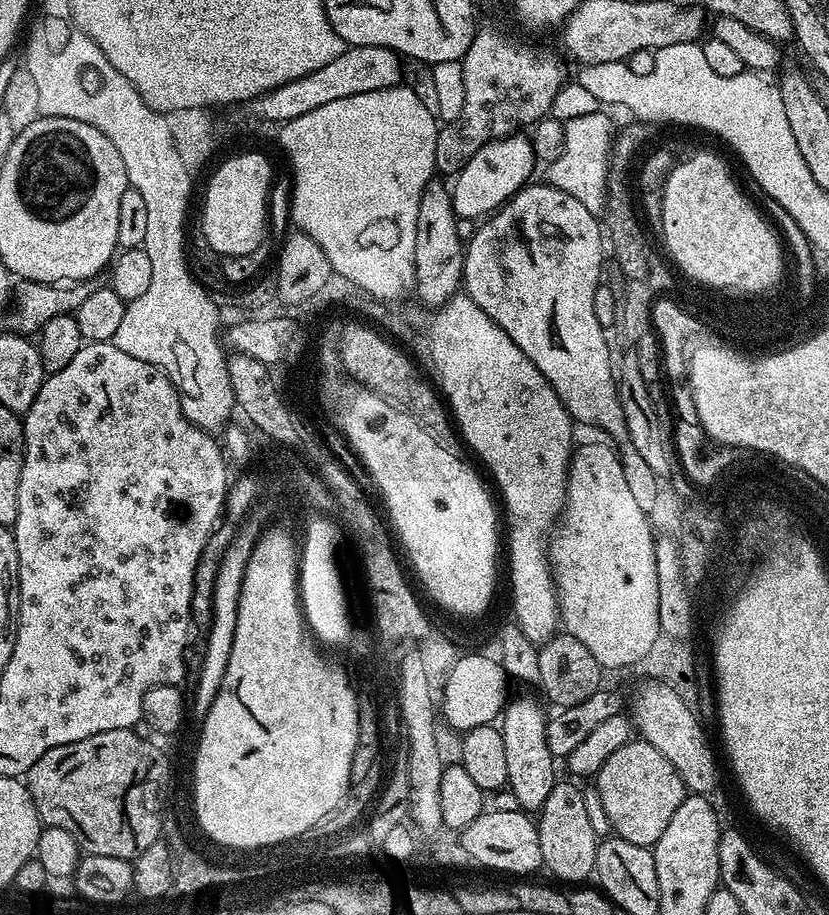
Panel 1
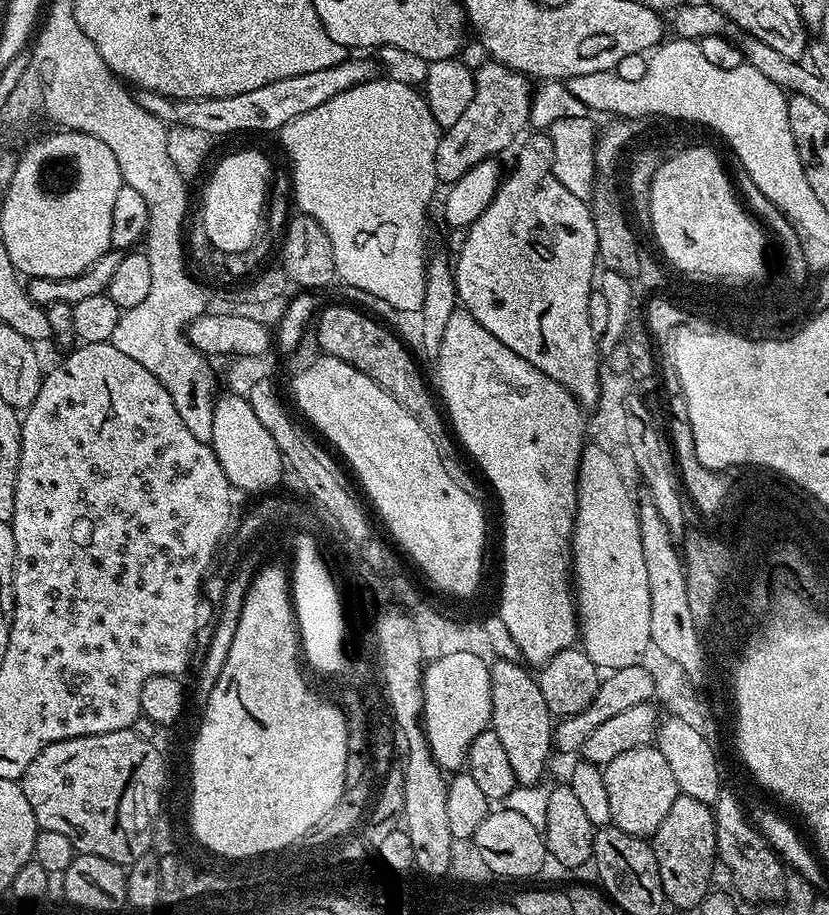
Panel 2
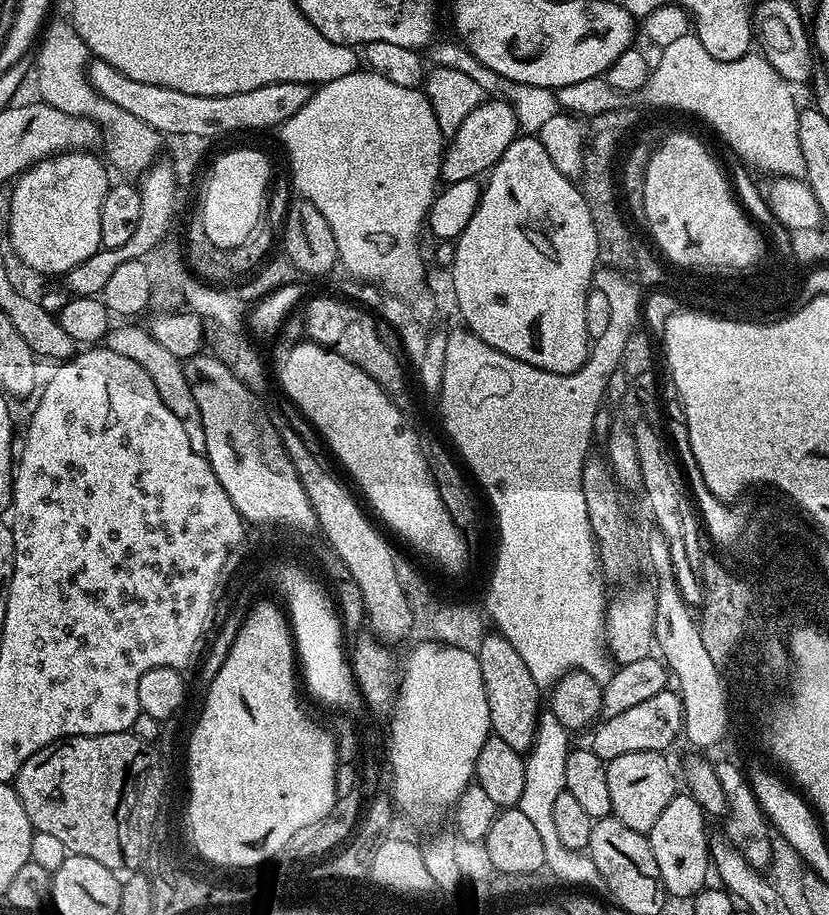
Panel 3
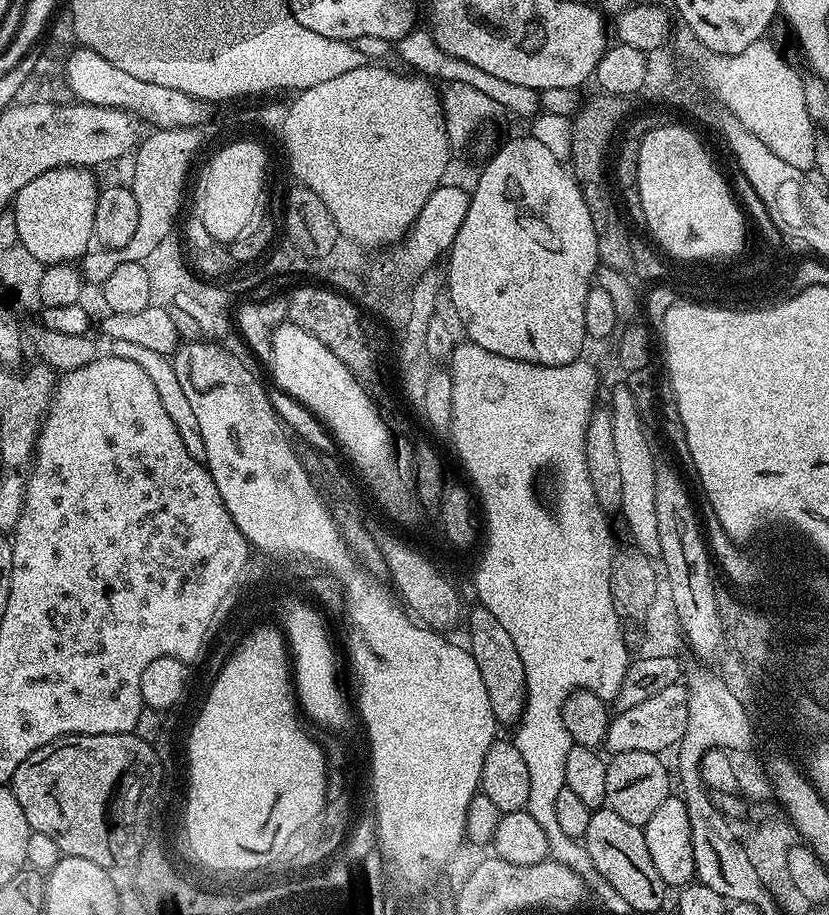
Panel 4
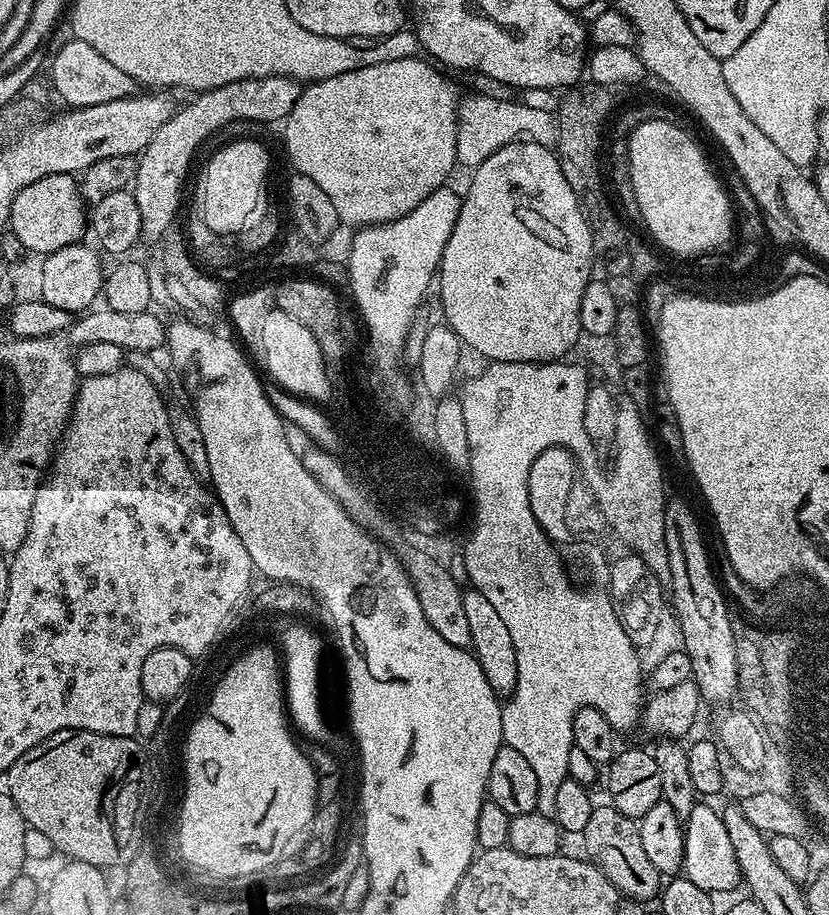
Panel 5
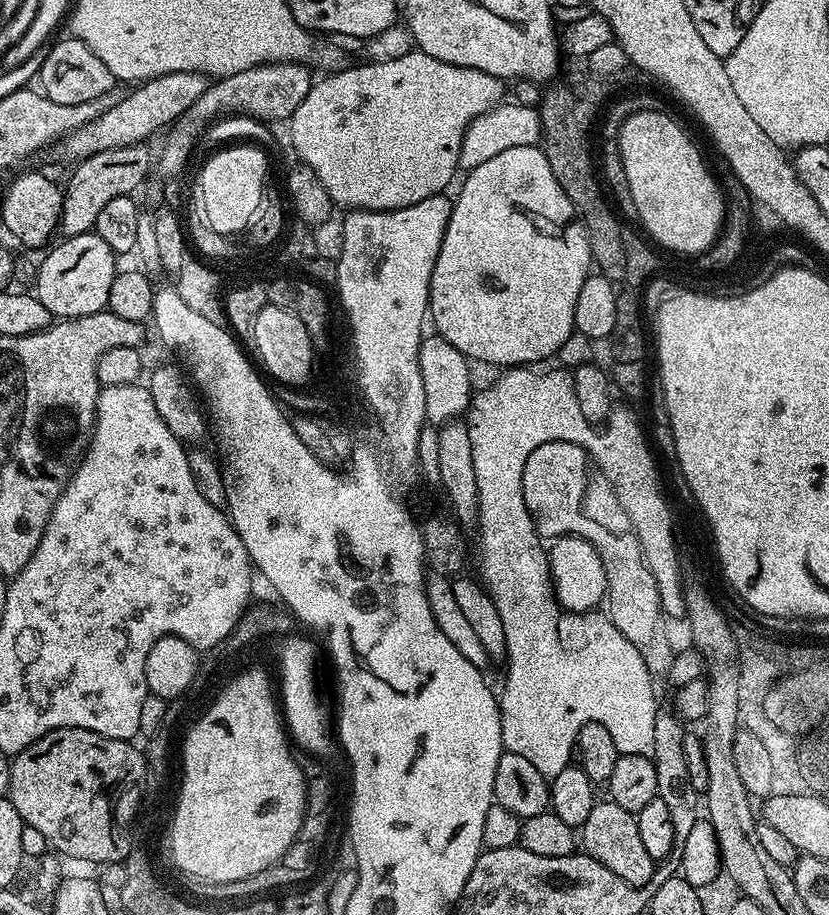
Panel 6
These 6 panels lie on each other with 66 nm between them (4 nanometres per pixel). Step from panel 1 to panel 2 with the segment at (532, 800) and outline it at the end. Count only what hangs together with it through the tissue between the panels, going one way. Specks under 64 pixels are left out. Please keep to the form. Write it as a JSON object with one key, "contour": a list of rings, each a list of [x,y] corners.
{"contour":[[[515,660],[491,661],[490,694],[492,695],[492,718],[490,731],[498,734],[502,746],[506,746],[506,759],[516,775],[517,785],[536,786],[541,783],[544,770],[548,766],[548,758],[554,754],[552,733],[554,717],[546,706],[546,698],[542,698],[539,679],[527,672],[523,663]]]}

